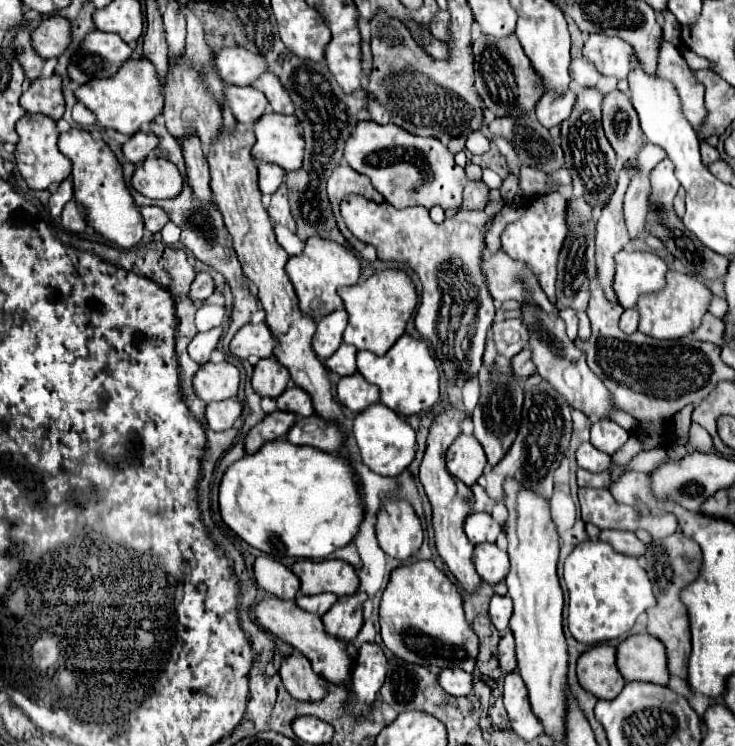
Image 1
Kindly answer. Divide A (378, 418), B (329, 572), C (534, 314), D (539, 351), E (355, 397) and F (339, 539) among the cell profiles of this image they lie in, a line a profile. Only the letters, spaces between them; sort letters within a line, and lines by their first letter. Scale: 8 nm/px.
A
B
C D
E
F

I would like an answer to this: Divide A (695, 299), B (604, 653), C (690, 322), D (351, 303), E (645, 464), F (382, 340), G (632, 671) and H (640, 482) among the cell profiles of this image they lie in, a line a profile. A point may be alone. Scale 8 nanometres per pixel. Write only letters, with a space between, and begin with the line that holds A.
A C
B
D F
E
G
H

